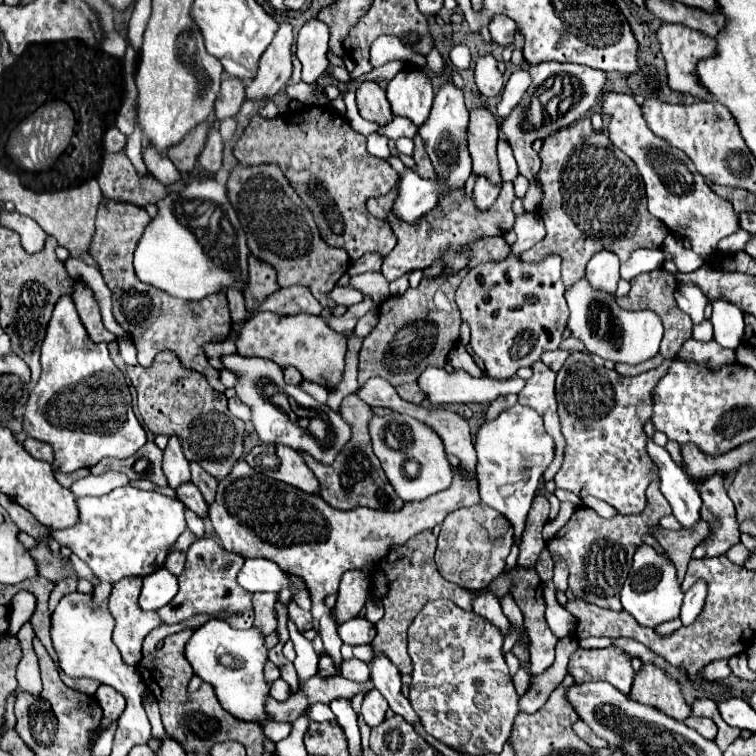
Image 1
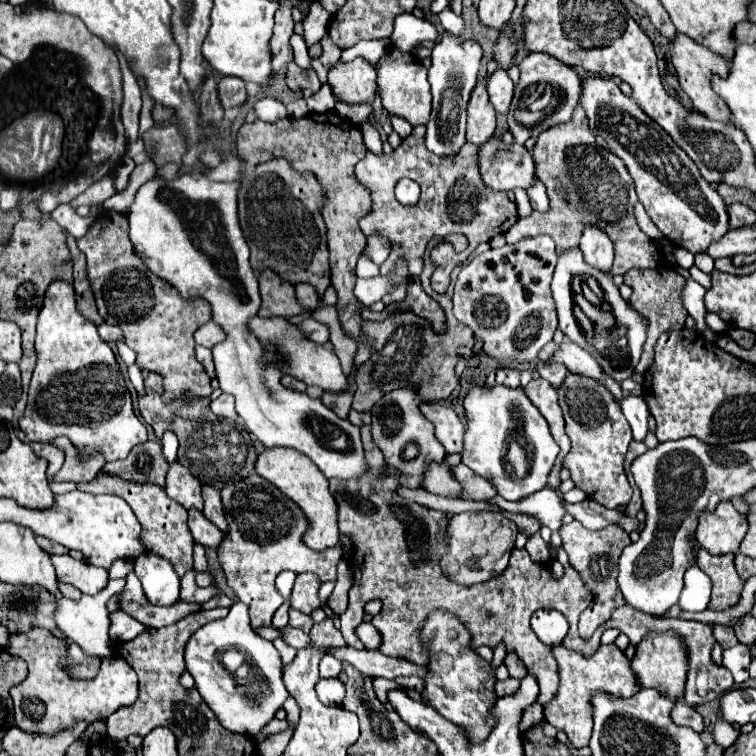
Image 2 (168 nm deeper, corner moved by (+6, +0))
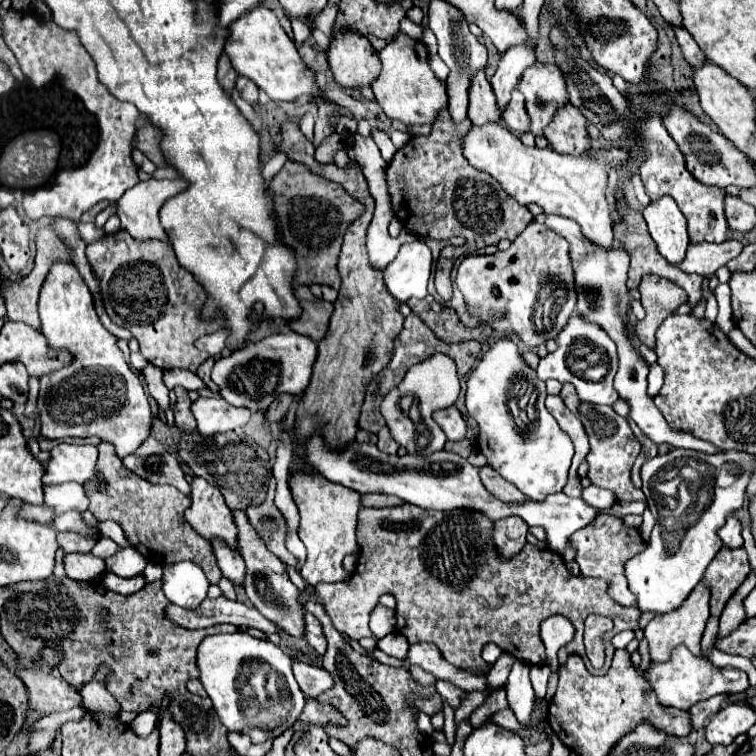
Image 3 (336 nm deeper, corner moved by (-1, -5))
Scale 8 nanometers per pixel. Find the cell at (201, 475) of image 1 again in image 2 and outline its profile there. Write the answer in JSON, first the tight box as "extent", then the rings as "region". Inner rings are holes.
{"extent":[203,486,229,534],"region":[[[203,486],[203,498],[205,498],[205,510],[203,510],[205,518],[209,518],[219,530],[223,530],[227,534],[229,526],[227,526],[227,520],[225,520],[219,490],[215,490],[213,486]]]}

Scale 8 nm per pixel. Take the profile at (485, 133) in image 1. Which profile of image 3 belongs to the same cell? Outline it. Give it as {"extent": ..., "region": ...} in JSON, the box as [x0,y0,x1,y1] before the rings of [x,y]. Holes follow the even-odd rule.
{"extent":[468,71,500,125],"region":[[[484,71],[472,77],[470,85],[470,105],[468,105],[468,119],[472,125],[486,125],[492,121],[500,121],[500,107],[494,95],[490,81],[486,79]]]}

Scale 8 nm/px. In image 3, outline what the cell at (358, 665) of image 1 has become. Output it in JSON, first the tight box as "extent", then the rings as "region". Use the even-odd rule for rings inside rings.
{"extent":[294,661,334,697],"region":[[[304,661],[294,663],[294,677],[300,689],[310,697],[320,695],[334,685],[334,677],[330,671],[326,671],[324,667],[316,667],[312,663],[304,663]]]}

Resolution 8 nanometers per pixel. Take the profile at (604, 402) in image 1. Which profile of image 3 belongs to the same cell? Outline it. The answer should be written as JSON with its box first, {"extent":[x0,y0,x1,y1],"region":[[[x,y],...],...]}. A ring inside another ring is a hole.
{"extent":[578,401,644,501],"region":[[[586,401],[580,403],[578,417],[590,439],[590,453],[586,455],[590,483],[596,487],[614,491],[618,501],[644,501],[644,493],[640,489],[636,489],[630,481],[630,469],[634,465],[634,459],[640,453],[640,443],[634,437],[626,417],[620,417],[612,407],[596,405],[596,403],[592,405]]]}

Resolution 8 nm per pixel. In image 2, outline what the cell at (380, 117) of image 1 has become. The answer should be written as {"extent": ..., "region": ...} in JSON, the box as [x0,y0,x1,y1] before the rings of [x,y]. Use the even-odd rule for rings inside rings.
{"extent":[329,58,377,104],"region":[[[355,58],[351,62],[337,60],[329,68],[329,84],[331,84],[335,96],[341,98],[347,104],[363,104],[369,98],[373,98],[377,94],[377,82],[375,82],[375,78],[377,78],[377,72],[375,72],[375,68],[365,58]]]}

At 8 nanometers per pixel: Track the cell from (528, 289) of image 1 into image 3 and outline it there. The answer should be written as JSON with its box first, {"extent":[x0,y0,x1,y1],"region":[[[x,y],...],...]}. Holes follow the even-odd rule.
{"extent":[456,223,576,349],"region":[[[530,223],[506,251],[496,251],[494,255],[468,255],[458,267],[456,285],[462,291],[466,309],[472,317],[504,335],[514,333],[530,349],[546,343],[548,339],[556,339],[576,311],[576,291],[568,261],[568,243],[560,239],[560,235],[548,231],[546,225],[538,223]]]}

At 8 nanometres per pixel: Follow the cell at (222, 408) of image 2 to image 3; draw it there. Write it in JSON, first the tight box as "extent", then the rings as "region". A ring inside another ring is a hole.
{"extent":[192,397,252,437],"region":[[[200,397],[192,403],[192,413],[198,421],[198,431],[206,437],[240,429],[250,421],[252,415],[248,407],[234,407],[220,397]]]}

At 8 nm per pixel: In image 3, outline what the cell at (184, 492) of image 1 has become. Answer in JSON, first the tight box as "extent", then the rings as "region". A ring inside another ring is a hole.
{"extent":[210,537,244,585],"region":[[[212,537],[210,545],[212,545],[214,557],[218,561],[218,567],[220,567],[222,575],[228,577],[230,581],[242,585],[242,581],[244,581],[244,561],[242,561],[240,553],[230,549],[226,545],[226,541],[220,541],[220,537]]]}

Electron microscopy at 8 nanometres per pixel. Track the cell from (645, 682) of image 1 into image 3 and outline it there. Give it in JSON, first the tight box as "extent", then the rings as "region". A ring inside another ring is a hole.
{"extent":[644,583,710,663],"region":[[[704,583],[696,585],[696,589],[688,595],[688,599],[678,607],[674,609],[672,613],[664,613],[664,615],[656,615],[644,629],[644,635],[648,639],[648,649],[650,649],[650,661],[652,663],[664,663],[670,659],[672,651],[680,645],[686,645],[692,655],[700,657],[702,655],[702,649],[700,649],[700,639],[702,639],[702,633],[704,633],[704,625],[706,625],[706,619],[710,617],[710,607],[708,607],[708,601],[710,601],[710,591]]]}

